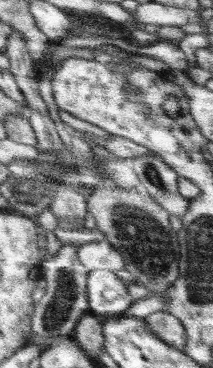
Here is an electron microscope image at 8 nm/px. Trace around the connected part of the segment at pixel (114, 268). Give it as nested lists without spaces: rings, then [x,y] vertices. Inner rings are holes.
[[[107,240],[81,244],[77,259],[89,271],[104,270],[123,274],[123,256]]]

